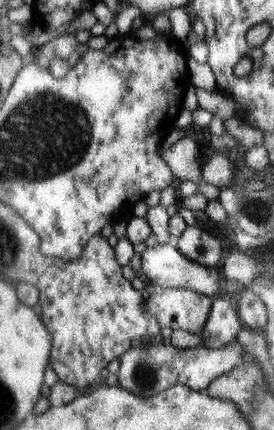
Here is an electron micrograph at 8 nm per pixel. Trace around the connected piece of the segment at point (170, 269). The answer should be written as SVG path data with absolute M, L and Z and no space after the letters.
M158 244L146 247L141 255L141 268L147 282L156 283L163 288L182 288L214 297L220 292L220 275L216 269L201 266L191 259L184 257L180 250L170 244Z

